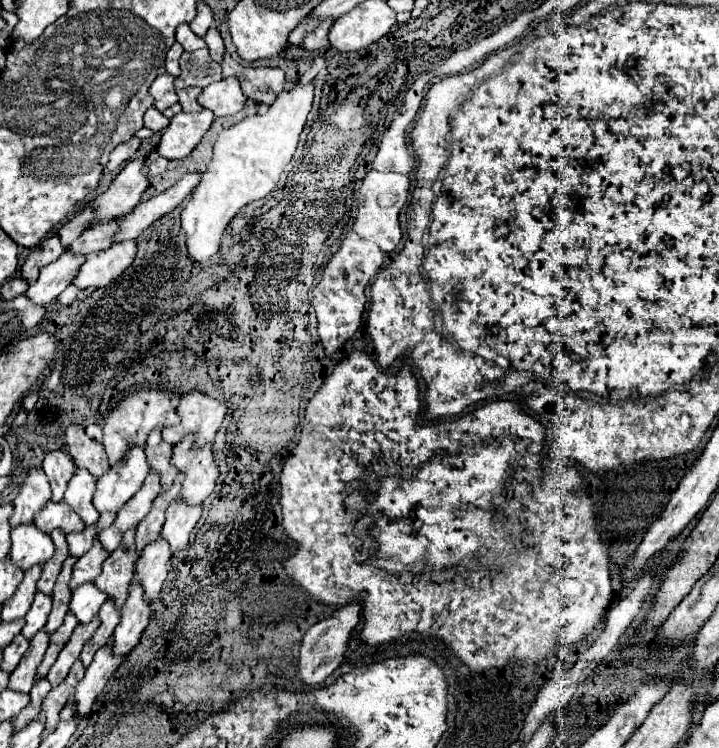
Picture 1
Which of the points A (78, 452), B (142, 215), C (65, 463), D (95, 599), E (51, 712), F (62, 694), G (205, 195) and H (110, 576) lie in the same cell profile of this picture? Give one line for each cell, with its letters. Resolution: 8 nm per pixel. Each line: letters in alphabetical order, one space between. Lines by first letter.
A
B
C
D
E F
G
H

